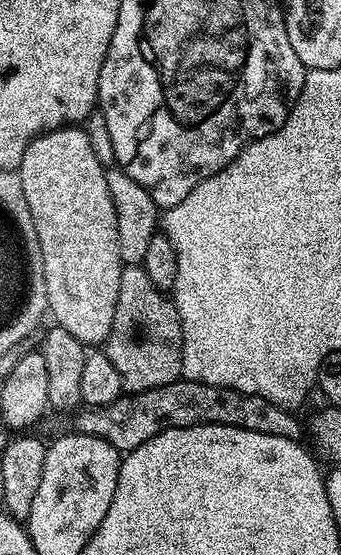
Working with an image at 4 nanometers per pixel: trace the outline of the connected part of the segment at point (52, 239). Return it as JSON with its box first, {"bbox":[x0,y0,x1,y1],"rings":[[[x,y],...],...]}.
{"bbox":[17,126,125,346],"rings":[[[68,126],[33,137],[17,171],[21,178],[21,190],[25,190],[25,202],[29,202],[29,214],[33,214],[37,242],[41,246],[49,316],[55,319],[52,321],[58,327],[69,330],[69,334],[73,334],[73,338],[84,346],[102,345],[113,324],[117,290],[121,286],[121,274],[125,267],[117,242],[117,214],[113,198],[109,198],[105,166],[97,154],[93,154],[86,131],[79,126]]]}

